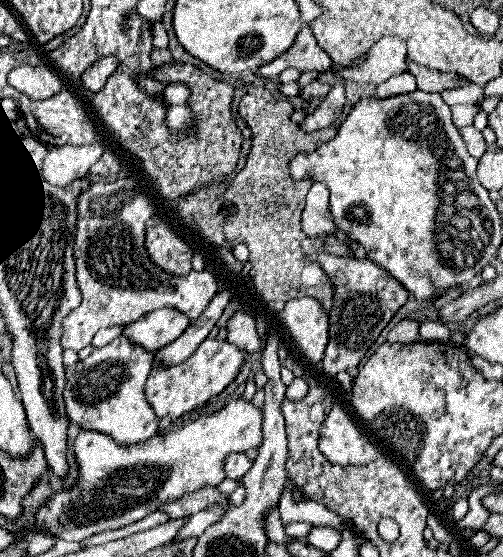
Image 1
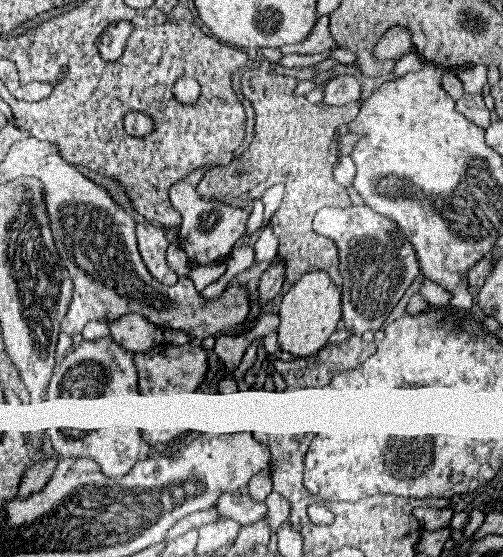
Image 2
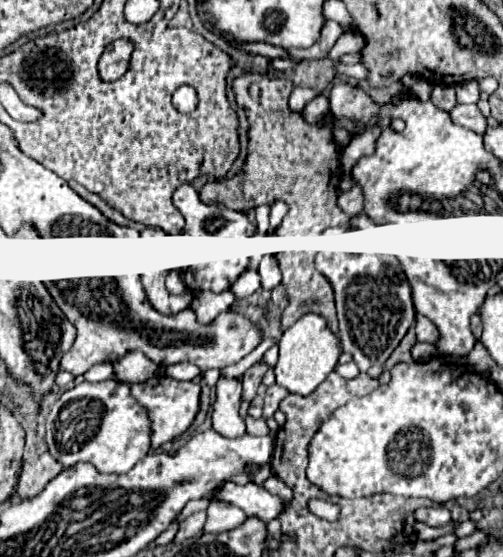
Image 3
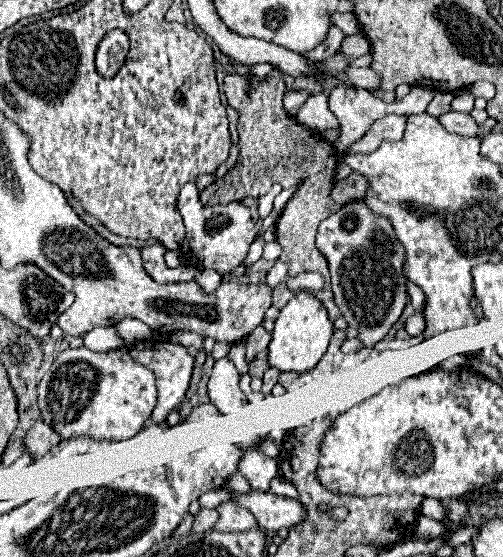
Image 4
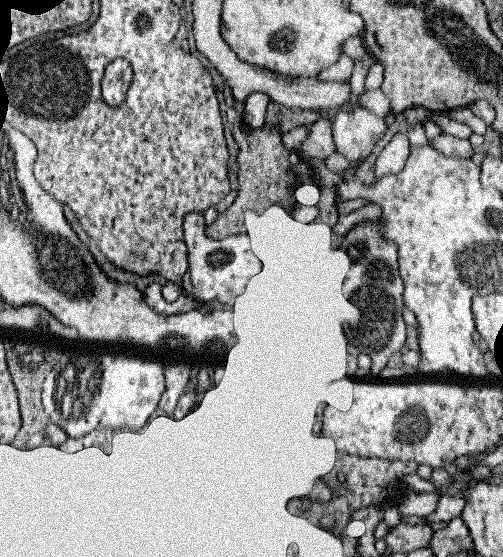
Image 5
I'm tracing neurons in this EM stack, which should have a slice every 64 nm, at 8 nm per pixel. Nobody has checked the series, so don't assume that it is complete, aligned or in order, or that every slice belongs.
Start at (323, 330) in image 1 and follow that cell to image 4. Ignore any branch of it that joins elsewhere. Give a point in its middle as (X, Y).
(301, 336)

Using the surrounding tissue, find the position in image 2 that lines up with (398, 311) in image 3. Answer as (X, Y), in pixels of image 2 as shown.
(399, 270)

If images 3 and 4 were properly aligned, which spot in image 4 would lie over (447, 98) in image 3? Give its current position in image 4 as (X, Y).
(445, 103)

